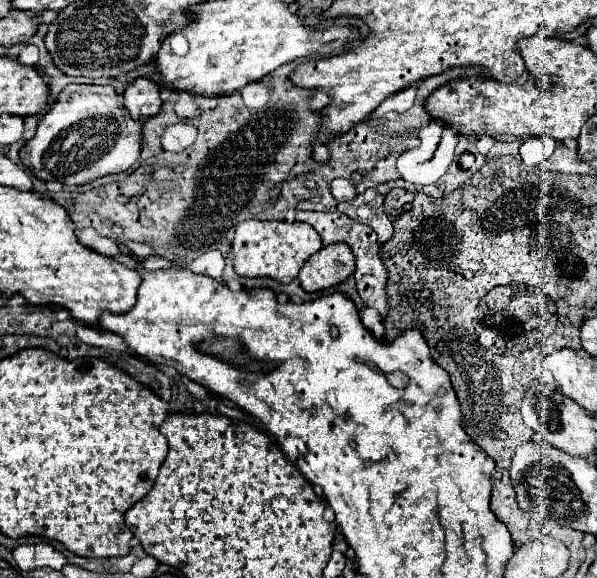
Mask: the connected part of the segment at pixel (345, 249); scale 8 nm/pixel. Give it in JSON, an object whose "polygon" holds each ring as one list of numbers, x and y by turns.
{"polygon":[[338,242,328,244,302,266,298,280,306,292,318,292,338,282,344,282,354,272,354,254,350,246]]}

